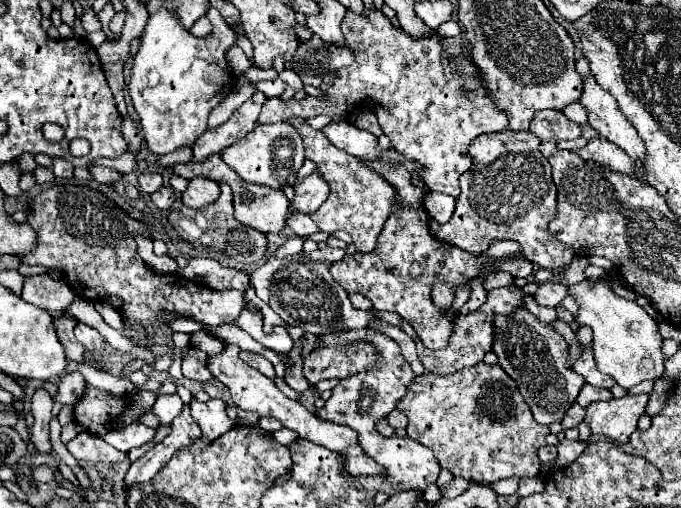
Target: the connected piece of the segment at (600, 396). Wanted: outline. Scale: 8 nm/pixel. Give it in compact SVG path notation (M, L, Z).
M586 384L586 386L580 390L578 398L576 398L576 402L578 402L582 408L586 408L588 404L598 402L598 400L612 400L612 392L610 392L610 390L604 390L604 388L598 390L598 388Z

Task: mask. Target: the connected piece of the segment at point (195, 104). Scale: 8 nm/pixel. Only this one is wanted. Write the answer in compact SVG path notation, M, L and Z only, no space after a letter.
M210 7L207 17L213 26L212 34L206 38L194 38L188 30L180 26L180 22L172 16L172 12L158 10L156 14L148 18L148 24L140 38L140 50L132 60L130 98L140 116L142 134L146 138L148 150L154 154L168 154L176 150L178 146L192 146L198 134L206 130L206 120L208 120L210 110L218 106L234 88L236 80L234 80L234 74L228 72L224 50L228 50L234 44L236 34L226 24L226 20L217 9Z

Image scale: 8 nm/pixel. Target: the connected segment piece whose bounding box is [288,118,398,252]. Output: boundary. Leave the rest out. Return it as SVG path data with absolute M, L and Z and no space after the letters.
M292 118L288 122L298 128L306 146L306 158L316 162L318 170L324 174L324 178L330 184L330 196L318 208L318 212L312 214L312 220L318 224L322 232L342 230L350 234L358 252L372 252L372 248L376 248L376 240L388 216L392 214L392 208L398 204L396 188L388 180L384 180L382 174L370 168L364 168L360 160L356 160L354 156L336 150L336 146L332 146L330 140L320 130L310 128L308 124L304 124L304 120Z

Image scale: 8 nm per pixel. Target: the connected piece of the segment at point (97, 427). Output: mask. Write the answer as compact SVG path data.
M86 388L84 396L74 404L74 420L88 432L102 436L108 432L106 422L122 414L128 398L114 398L106 390Z

